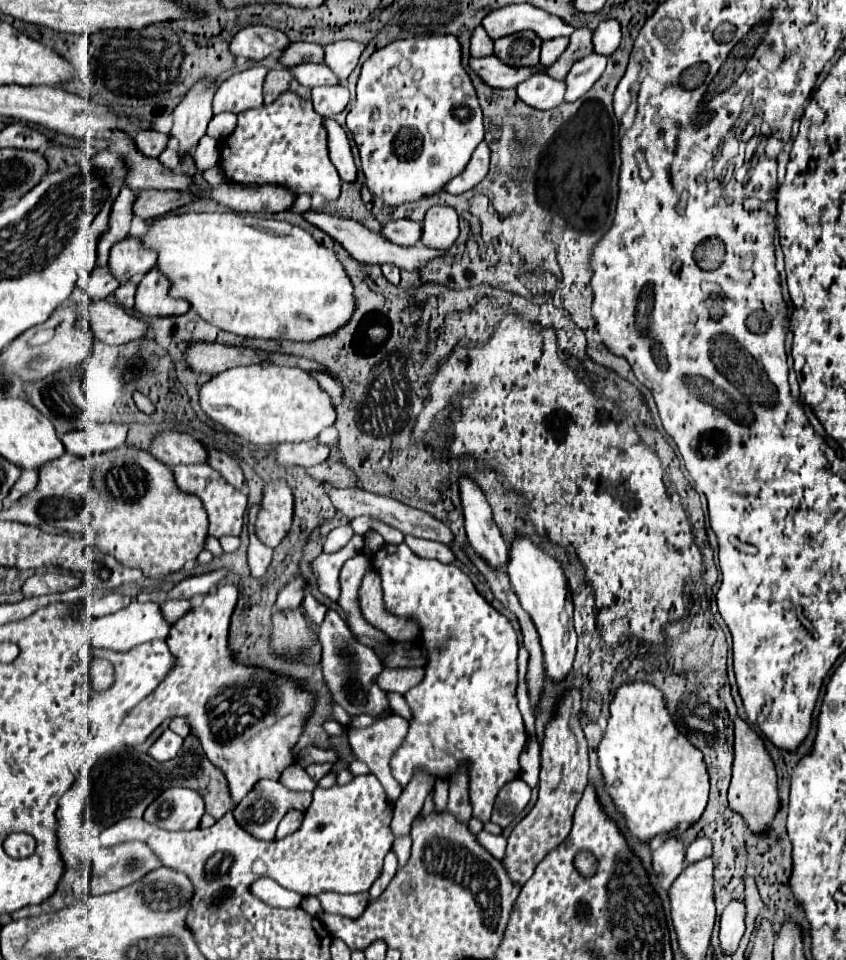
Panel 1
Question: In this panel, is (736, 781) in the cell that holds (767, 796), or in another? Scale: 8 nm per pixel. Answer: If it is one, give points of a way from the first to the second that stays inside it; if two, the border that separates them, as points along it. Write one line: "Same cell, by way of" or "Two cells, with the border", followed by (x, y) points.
Same cell, by way of (752, 795)

